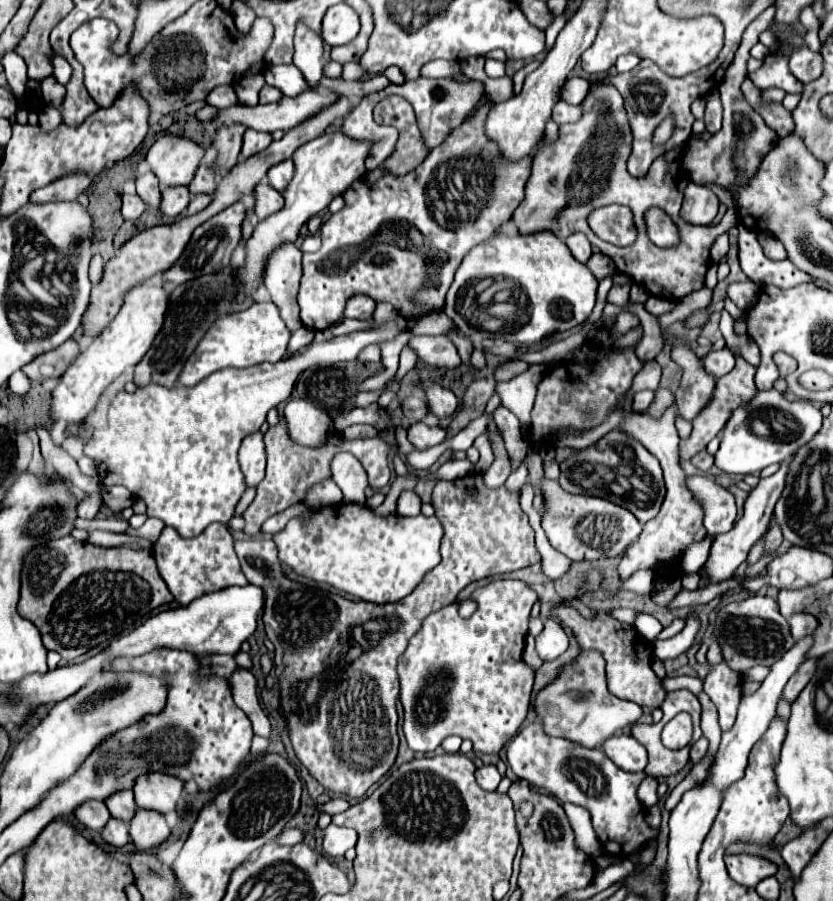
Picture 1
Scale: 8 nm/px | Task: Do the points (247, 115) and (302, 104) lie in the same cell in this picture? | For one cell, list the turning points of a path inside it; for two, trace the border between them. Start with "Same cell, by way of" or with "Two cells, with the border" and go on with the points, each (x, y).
Same cell, by way of (302, 108)

